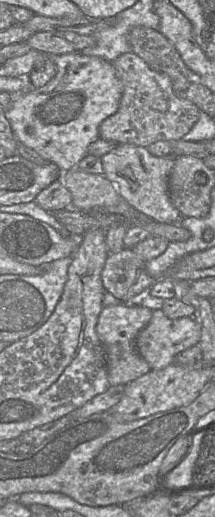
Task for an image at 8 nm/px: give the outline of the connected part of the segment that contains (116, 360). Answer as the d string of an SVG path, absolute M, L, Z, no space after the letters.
M128 303L102 308L96 325L96 332L105 350L110 386L127 385L151 370L149 364L137 352L135 339L138 333L149 323L152 314L153 311L147 307Z

